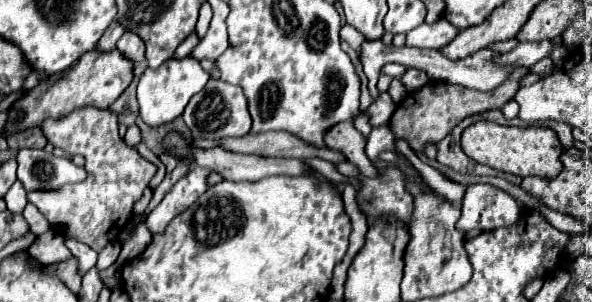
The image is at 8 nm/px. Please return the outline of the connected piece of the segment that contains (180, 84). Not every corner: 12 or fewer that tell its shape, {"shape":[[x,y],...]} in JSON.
{"shape":[[192,56],[170,58],[138,80],[140,118],[172,122],[208,82]]}

